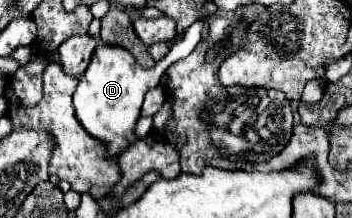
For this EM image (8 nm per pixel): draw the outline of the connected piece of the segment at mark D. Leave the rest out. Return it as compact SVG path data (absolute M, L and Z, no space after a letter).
M97 43L87 71L79 77L79 85L73 95L73 105L81 125L85 125L85 129L93 137L107 143L109 155L119 155L129 143L137 139L133 135L133 129L141 113L143 97L149 89L159 85L159 79L167 71L167 67L169 63L161 61L159 69L143 69L137 59L133 59L133 55L123 47Z

